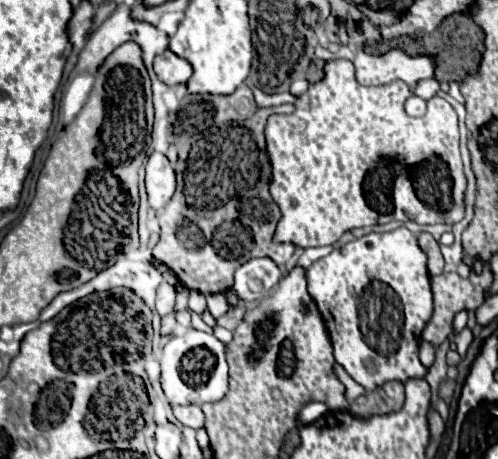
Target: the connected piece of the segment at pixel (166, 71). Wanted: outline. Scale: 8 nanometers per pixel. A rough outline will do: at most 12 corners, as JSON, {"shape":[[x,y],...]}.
{"shape":[[171,50],[155,56],[153,68],[165,84],[183,84],[191,64]]}

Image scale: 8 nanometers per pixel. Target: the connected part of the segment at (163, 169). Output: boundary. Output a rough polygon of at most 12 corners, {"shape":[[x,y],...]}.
{"shape":[[159,152],[147,160],[145,188],[153,210],[175,192],[175,172]]}

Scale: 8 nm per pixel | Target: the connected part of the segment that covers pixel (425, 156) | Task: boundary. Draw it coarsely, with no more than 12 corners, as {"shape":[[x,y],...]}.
{"shape":[[349,60],[265,126],[275,240],[455,224],[453,106]]}

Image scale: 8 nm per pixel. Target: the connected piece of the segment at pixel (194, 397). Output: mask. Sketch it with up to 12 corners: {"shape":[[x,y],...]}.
{"shape":[[189,330],[161,358],[169,404],[207,404],[227,390],[225,344]]}

